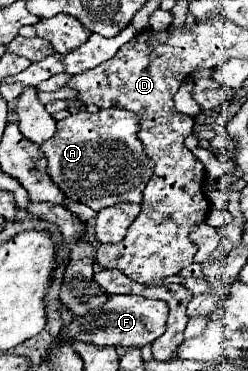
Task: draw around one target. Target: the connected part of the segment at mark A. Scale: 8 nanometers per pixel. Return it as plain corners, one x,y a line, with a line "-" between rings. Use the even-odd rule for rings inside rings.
110,107
110,109
98,109
96,113
78,111
62,121
56,123
56,133
52,139
48,139
40,149
44,151
48,159
48,175
52,181
60,187
60,191
78,203
84,203
92,207
94,211
100,211
104,207
116,205
116,203
140,203
142,191
152,177
152,161
144,153
144,145
138,139
140,123
138,117
130,111

